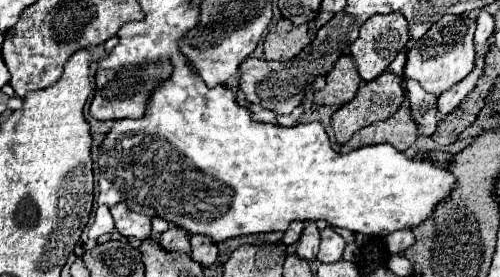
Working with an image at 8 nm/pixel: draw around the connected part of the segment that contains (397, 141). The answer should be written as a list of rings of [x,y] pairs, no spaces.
[[[400,107],[392,117],[386,121],[376,121],[352,135],[348,143],[340,147],[340,153],[350,153],[358,147],[366,145],[378,145],[378,143],[390,143],[398,151],[406,151],[416,143],[418,127],[410,117],[408,107]]]

